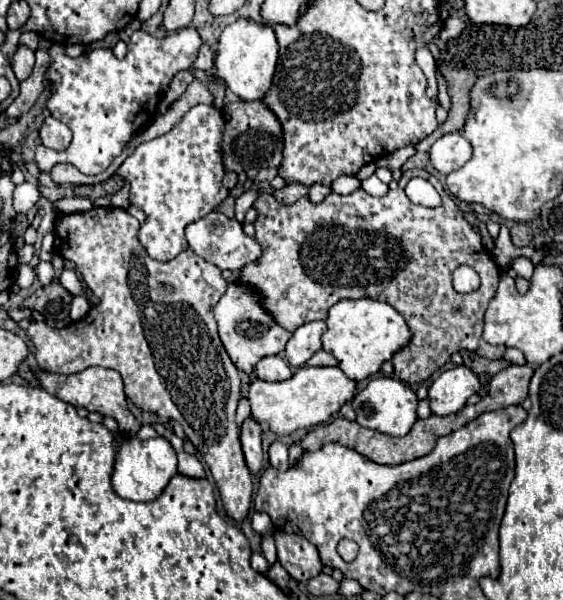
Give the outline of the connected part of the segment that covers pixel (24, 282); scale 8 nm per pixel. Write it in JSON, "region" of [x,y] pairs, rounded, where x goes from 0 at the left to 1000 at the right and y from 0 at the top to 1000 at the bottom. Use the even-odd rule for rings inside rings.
{"region":[[[50,440],[32,442],[28,452],[28,472],[37,480],[50,480],[62,463],[62,448]]]}

